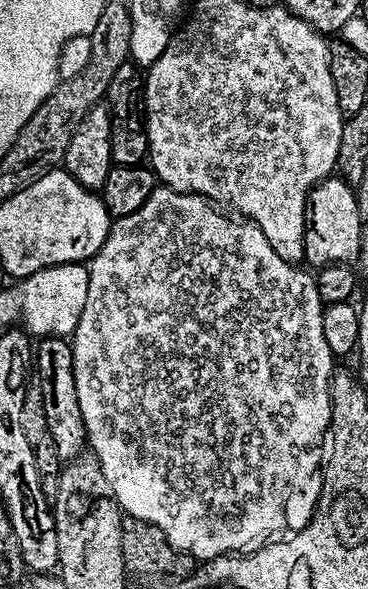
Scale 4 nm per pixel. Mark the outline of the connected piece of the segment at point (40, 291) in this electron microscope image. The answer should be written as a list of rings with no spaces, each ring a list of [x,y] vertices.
[[[82,264],[44,268],[23,281],[23,310],[27,314],[27,323],[23,326],[31,336],[33,334],[39,337],[39,340],[69,338],[65,336],[78,330],[93,294],[92,273],[87,269],[88,267]]]

